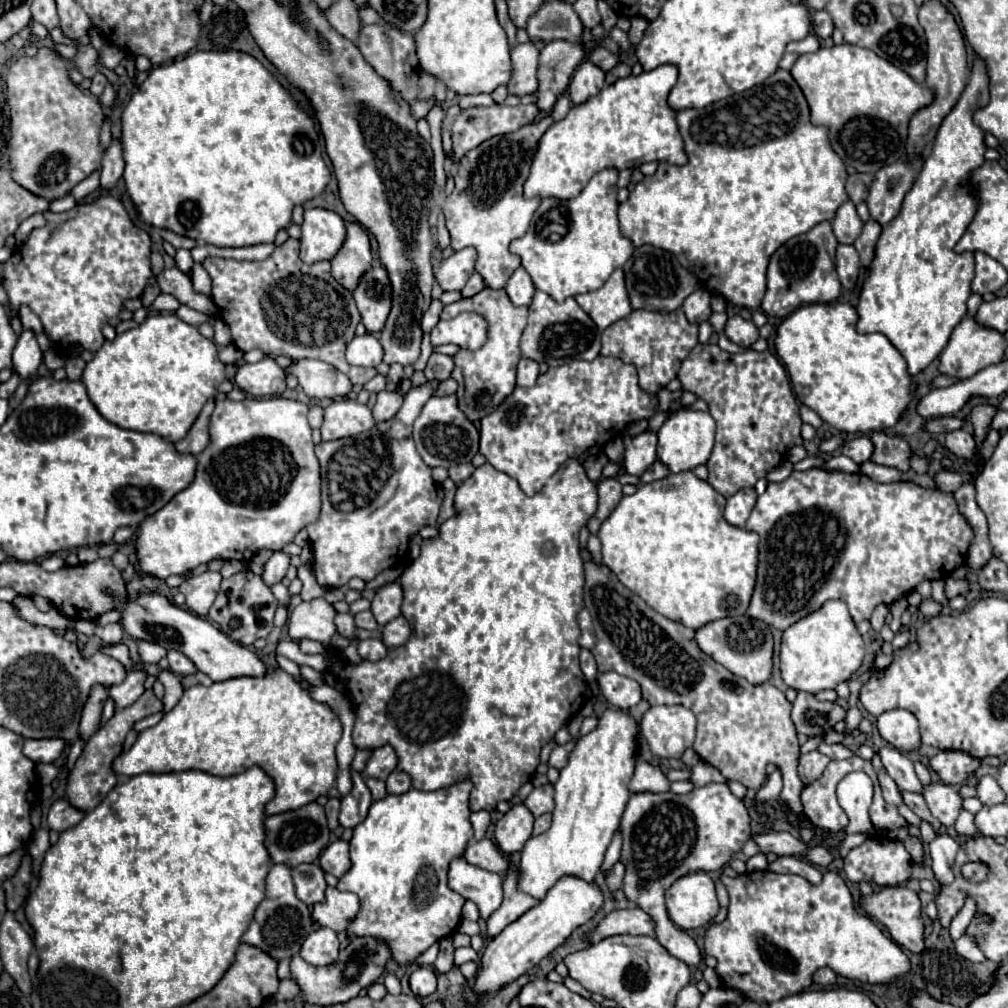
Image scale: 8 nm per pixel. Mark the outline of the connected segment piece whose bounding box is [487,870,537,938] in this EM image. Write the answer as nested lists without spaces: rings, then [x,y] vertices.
[[[507,870],[503,874],[503,892],[505,898],[501,908],[497,908],[487,920],[487,936],[491,938],[537,904],[535,898],[529,898],[529,894],[521,894],[521,890],[517,890],[517,870]]]

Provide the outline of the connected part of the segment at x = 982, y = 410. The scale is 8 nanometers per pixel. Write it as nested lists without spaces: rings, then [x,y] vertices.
[[[991,404],[973,406],[973,410],[969,414],[969,420],[973,424],[973,436],[975,436],[977,448],[981,448],[981,442],[987,438],[989,430],[991,430],[989,426],[993,422],[993,414],[997,414],[997,406],[991,406]]]

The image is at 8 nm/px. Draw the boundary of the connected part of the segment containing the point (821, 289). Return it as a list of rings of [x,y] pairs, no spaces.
[[[821,222],[805,234],[787,240],[775,250],[767,268],[767,292],[761,302],[761,310],[767,316],[785,318],[803,304],[835,302],[841,294],[841,282],[835,272],[835,248],[837,238],[831,230],[831,222]]]

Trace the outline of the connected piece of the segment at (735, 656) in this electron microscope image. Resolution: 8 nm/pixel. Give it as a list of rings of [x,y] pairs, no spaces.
[[[749,616],[721,618],[699,628],[695,634],[695,640],[707,656],[723,664],[733,674],[745,678],[747,682],[755,686],[769,682],[771,670],[773,670],[773,634],[765,622],[749,618]]]

